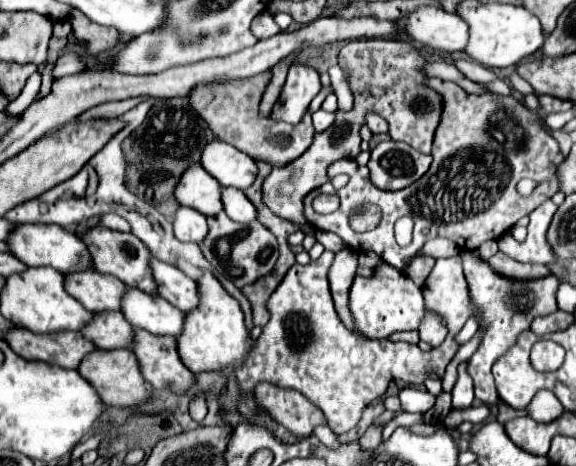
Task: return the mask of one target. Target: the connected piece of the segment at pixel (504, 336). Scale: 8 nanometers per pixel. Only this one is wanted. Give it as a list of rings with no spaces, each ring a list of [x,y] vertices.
[[[468,250],[462,252],[462,260],[464,260],[464,274],[466,274],[466,280],[468,280],[468,288],[470,288],[470,298],[472,298],[472,304],[476,308],[474,316],[482,314],[482,318],[478,322],[480,322],[480,326],[486,326],[482,344],[474,352],[474,356],[470,358],[468,372],[474,380],[476,398],[482,400],[484,404],[496,404],[498,392],[496,392],[496,386],[494,386],[492,364],[496,362],[496,358],[500,358],[514,344],[516,334],[530,328],[530,322],[536,316],[548,316],[548,314],[554,314],[558,310],[556,290],[558,290],[560,282],[554,274],[550,274],[548,278],[538,278],[538,280],[504,278],[504,276],[496,274],[486,262],[476,260],[474,254],[468,252]]]

